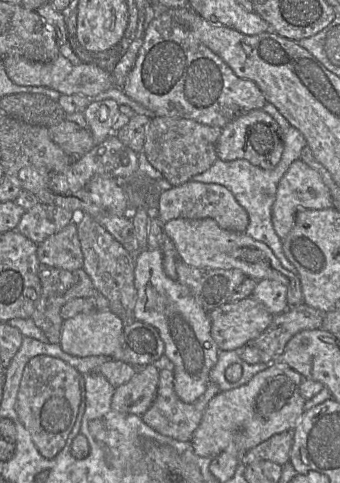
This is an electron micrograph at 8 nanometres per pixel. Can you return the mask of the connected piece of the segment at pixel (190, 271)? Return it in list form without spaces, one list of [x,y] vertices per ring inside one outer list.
[[[181,259],[177,263],[177,281],[185,285],[198,303],[207,311],[228,303],[235,288],[247,277],[238,269],[203,269],[185,264]]]

